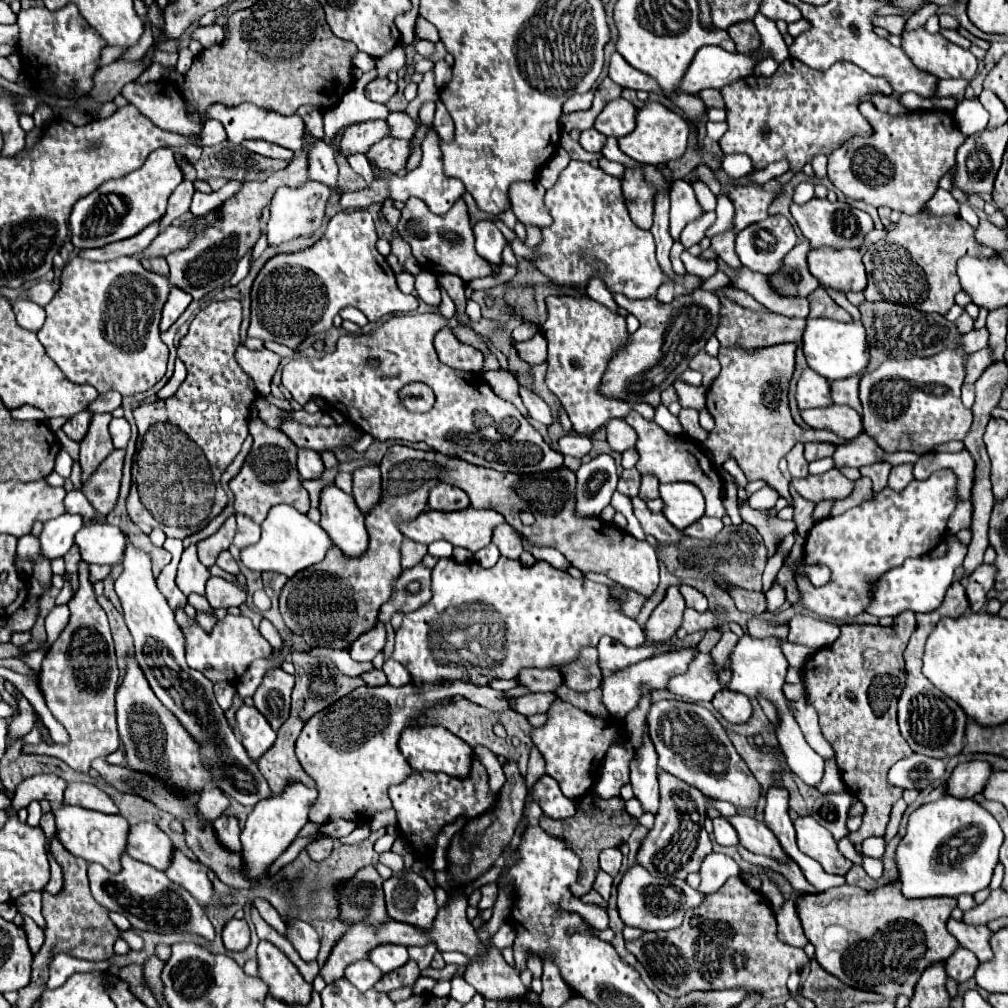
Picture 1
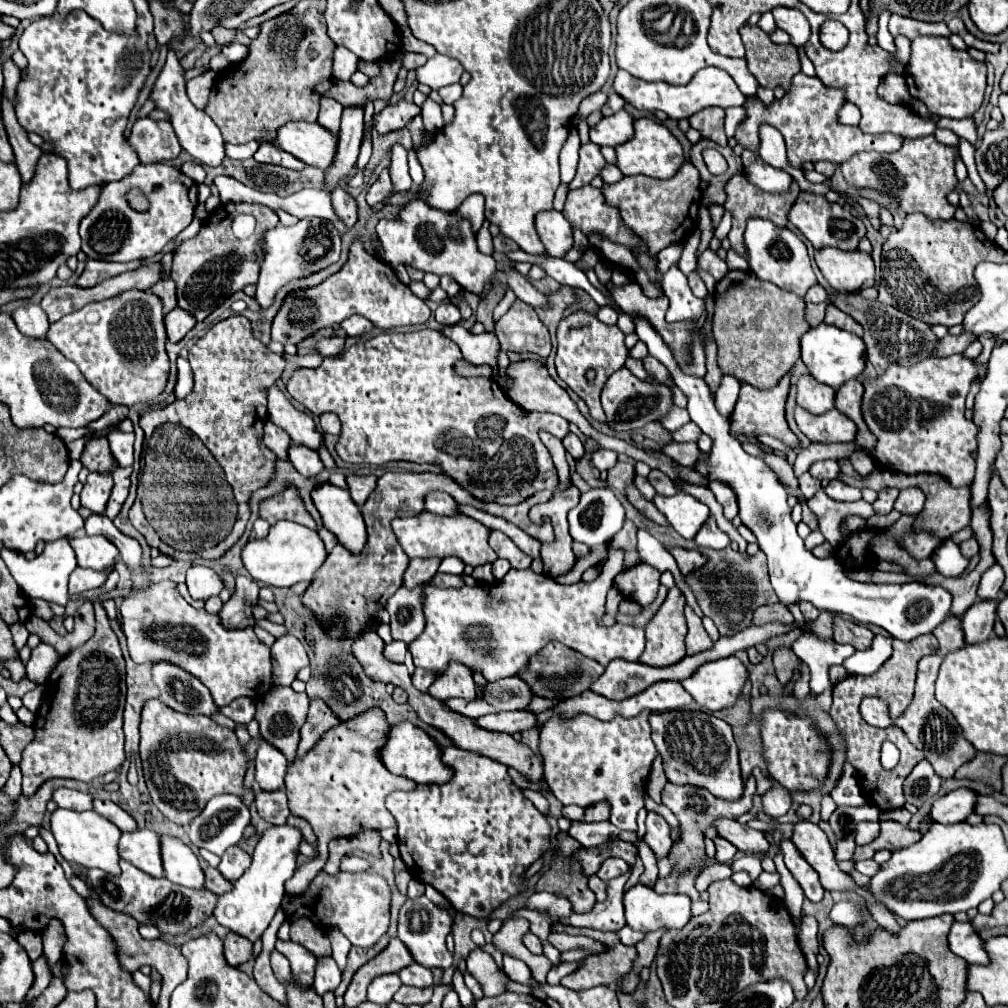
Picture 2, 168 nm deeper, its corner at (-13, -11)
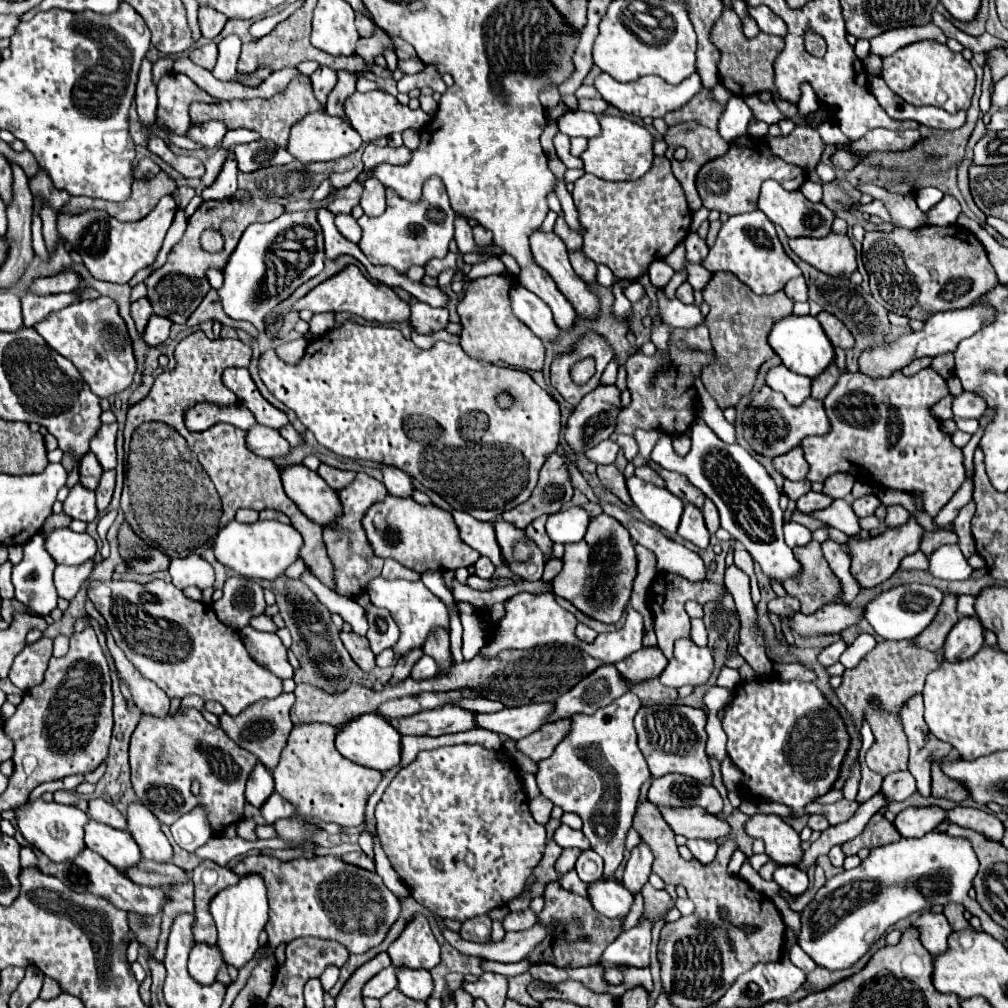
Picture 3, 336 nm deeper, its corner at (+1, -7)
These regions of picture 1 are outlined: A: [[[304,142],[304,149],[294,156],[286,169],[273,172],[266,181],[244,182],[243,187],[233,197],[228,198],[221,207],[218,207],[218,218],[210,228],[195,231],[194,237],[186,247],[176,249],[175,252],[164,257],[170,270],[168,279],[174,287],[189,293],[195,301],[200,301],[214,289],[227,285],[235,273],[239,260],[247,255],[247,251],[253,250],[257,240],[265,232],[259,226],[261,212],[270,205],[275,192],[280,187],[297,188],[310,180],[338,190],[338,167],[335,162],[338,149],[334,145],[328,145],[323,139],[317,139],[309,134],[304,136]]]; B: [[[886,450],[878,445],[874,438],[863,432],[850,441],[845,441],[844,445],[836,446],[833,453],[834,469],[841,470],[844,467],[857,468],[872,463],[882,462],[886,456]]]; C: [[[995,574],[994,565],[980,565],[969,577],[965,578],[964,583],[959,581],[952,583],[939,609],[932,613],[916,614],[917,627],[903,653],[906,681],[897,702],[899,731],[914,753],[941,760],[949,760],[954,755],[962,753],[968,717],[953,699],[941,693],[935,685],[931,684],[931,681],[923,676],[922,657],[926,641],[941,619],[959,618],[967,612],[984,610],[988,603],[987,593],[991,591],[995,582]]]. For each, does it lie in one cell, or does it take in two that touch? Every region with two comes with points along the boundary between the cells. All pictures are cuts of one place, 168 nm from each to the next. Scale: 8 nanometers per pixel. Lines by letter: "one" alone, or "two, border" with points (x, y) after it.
A: two, border (305, 146), (307, 149), (307, 176), (309, 179)
B: one
C: two, border (964, 583), (963, 588), (969, 605), (969, 611)

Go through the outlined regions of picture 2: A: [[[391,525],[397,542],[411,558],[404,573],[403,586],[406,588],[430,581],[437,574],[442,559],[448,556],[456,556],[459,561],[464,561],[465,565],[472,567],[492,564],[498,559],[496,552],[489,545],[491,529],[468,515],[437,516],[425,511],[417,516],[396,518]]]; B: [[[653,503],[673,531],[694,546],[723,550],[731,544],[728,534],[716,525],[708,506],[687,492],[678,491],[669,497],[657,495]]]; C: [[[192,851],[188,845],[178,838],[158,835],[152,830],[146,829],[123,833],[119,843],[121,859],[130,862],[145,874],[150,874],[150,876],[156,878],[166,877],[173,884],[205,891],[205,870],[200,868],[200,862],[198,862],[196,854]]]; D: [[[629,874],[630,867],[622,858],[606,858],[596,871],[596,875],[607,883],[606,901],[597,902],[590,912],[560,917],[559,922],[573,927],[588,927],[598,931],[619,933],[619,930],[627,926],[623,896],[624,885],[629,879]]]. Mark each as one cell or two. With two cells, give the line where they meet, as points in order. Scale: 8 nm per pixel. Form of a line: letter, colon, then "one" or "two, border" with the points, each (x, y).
A: two, border (411, 558), (437, 556), (441, 559)
B: two, border (710, 515), (695, 534), (692, 542)
C: two, border (160, 835), (160, 852), (164, 876)
D: two, border (629, 871), (617, 877), (606, 882)

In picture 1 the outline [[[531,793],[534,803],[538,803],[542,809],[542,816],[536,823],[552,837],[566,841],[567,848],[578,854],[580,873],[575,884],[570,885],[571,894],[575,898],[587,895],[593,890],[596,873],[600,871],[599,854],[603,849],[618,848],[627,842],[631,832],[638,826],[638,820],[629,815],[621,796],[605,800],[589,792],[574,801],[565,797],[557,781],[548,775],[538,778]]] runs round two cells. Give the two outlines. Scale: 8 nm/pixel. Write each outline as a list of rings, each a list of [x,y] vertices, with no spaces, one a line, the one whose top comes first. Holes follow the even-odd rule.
[[[544,775],[538,778],[532,786],[532,798],[534,803],[538,803],[542,809],[542,814],[562,820],[574,817],[576,813],[576,804],[574,800],[565,797],[555,779]]]
[[[589,792],[580,799],[576,799],[574,817],[556,820],[542,814],[536,821],[541,829],[551,834],[552,837],[566,841],[567,848],[578,854],[580,873],[575,884],[570,885],[571,894],[574,894],[575,898],[583,897],[593,890],[596,873],[600,871],[599,854],[602,853],[603,849],[618,848],[623,845],[629,839],[631,832],[638,826],[638,820],[629,815],[625,809],[625,803],[621,796],[605,800]]]

